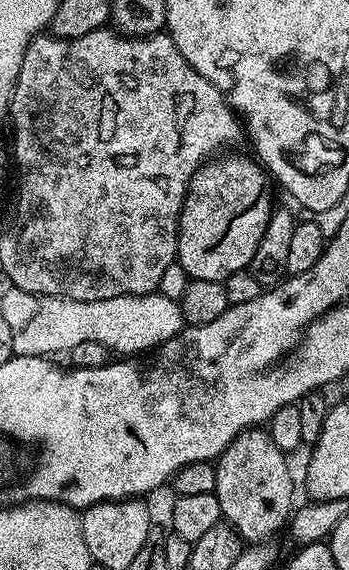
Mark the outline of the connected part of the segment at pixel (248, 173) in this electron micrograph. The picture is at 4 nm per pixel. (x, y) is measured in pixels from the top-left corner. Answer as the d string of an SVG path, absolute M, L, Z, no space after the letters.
M230 155L227 159L211 158L203 163L190 179L178 222L176 261L190 274L191 279L221 283L232 277L232 273L247 270L256 253L256 245L260 245L260 237L264 237L264 229L268 225L272 210L272 202L270 203L272 183L262 165L247 155Z

